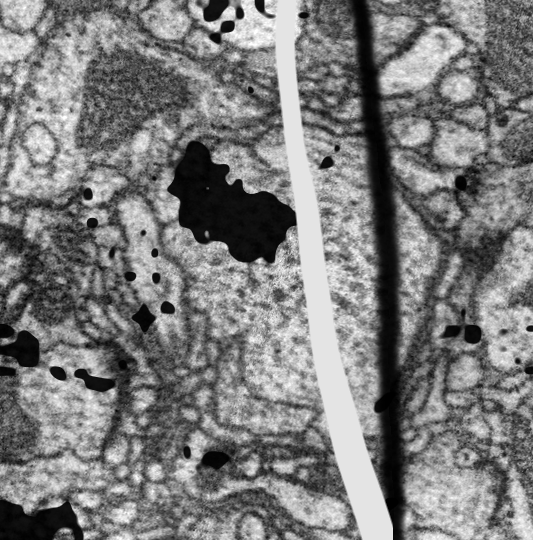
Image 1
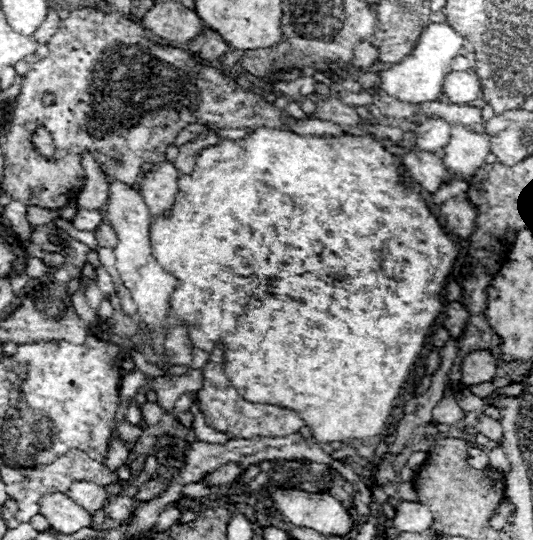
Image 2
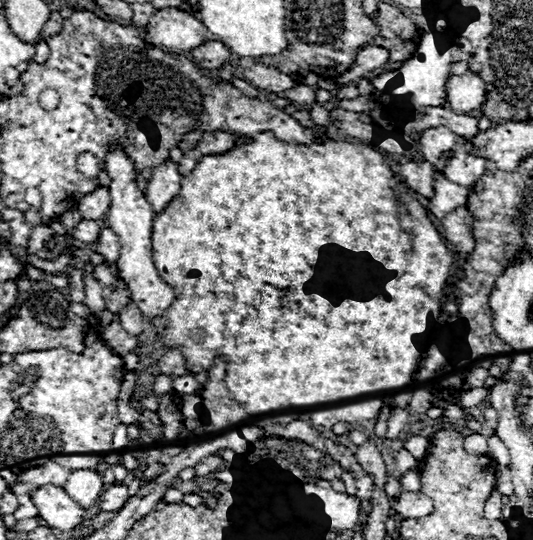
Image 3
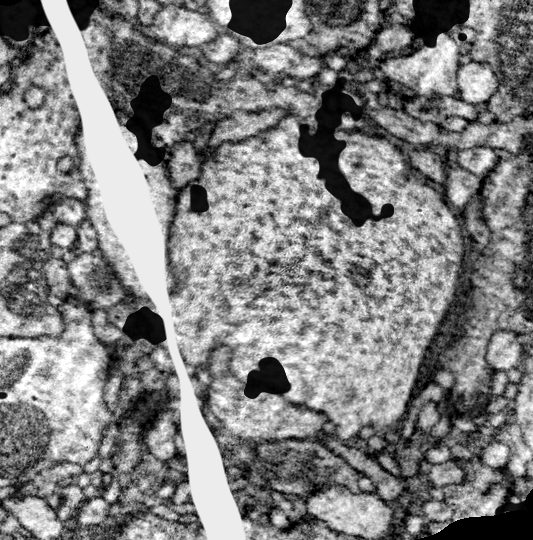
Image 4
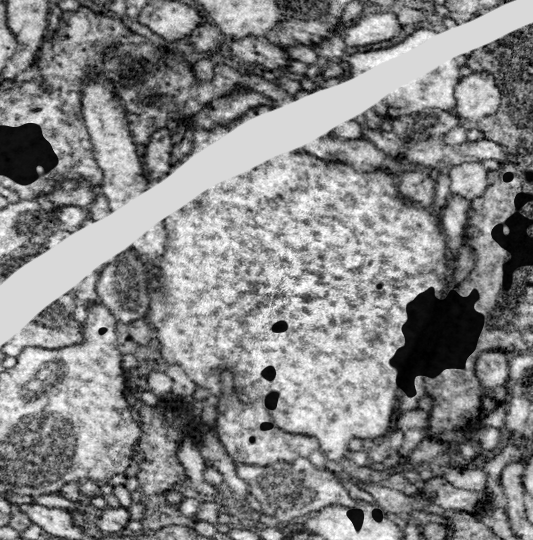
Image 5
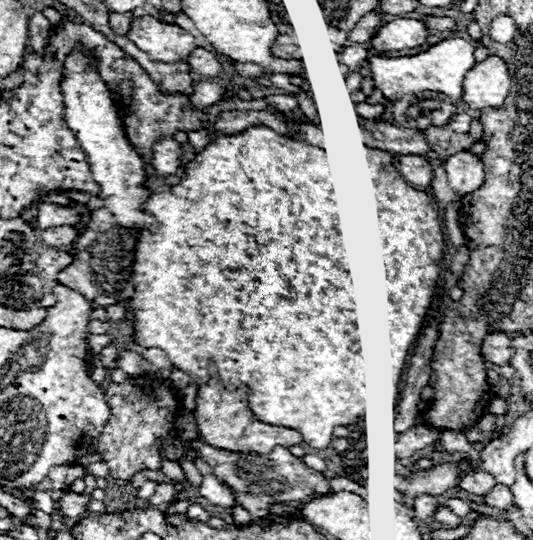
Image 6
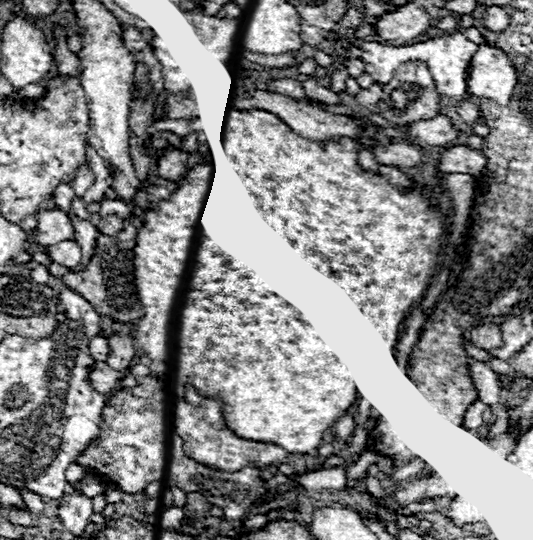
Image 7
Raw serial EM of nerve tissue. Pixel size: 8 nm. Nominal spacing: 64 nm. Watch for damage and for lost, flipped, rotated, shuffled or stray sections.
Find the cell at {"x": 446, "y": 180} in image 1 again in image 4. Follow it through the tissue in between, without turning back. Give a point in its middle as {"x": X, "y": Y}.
{"x": 429, "y": 164}

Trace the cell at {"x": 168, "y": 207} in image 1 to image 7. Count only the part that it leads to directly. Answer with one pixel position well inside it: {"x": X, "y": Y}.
{"x": 174, "y": 165}

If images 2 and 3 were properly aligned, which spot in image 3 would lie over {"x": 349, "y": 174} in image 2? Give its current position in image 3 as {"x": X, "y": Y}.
{"x": 350, "y": 180}

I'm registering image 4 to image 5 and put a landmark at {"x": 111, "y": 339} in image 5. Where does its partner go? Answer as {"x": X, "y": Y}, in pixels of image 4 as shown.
{"x": 87, "y": 324}

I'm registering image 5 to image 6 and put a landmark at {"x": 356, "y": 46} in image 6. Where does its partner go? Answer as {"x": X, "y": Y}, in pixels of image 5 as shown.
{"x": 335, "y": 38}

